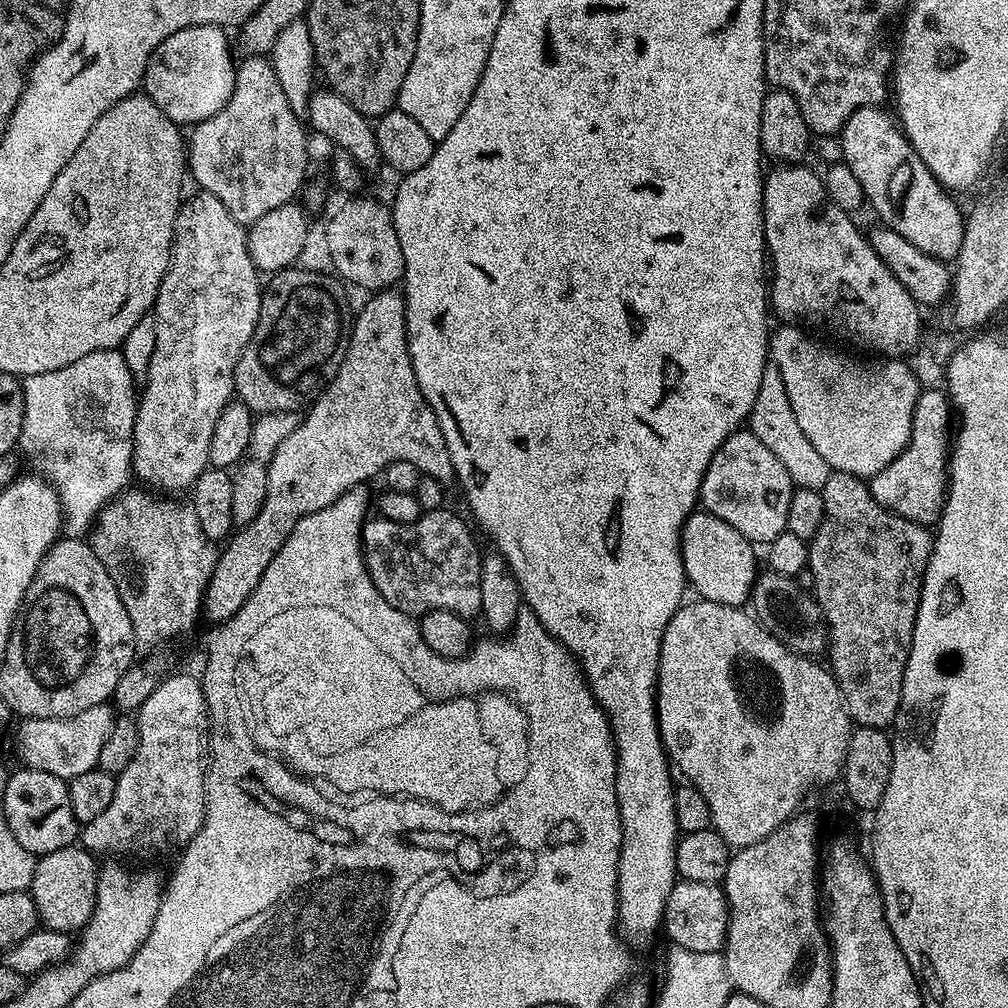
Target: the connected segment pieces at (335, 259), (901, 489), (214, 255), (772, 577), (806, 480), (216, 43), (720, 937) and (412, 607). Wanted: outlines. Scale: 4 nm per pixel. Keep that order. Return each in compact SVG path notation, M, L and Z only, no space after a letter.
M360 198L345 199L348 201L328 224L328 256L336 267L335 275L349 285L368 288L369 293L391 289L404 279L402 246L398 242L398 230L394 230L392 209L387 203L356 199Z
M925 387L914 406L912 433L908 445L886 466L886 470L871 477L873 498L886 510L915 524L935 526L940 522L944 499L948 496L948 458L950 455L950 428L948 432L950 397L943 387Z
M200 190L195 193L197 196L189 195L183 201L176 215L174 222L174 234L172 235L172 253L166 274L160 283L160 289L156 295L154 305L154 317L156 316L156 333L150 339L152 357L150 358L150 374L147 382L142 386L142 391L138 396L136 405L136 421L134 422L134 434L132 435L132 471L135 479L141 480L141 485L147 486L152 490L159 490L164 494L180 494L180 491L191 489L196 483L196 479L204 473L205 468L209 467L208 455L210 454L210 438L214 438L214 426L222 414L222 410L227 404L233 403L236 383L234 382L234 370L238 358L242 354L244 347L250 342L254 330L258 326L258 314L260 313L260 297L262 295L262 280L258 277L257 268L247 250L247 236L245 225L239 224L214 198L214 194Z
M764 570L752 585L750 608L760 625L772 636L777 636L783 644L801 656L820 658L828 646L828 629L820 605L811 591L800 587L793 577L783 576L771 570Z
M771 362L764 368L762 382L758 386L758 398L754 398L752 415L748 417L746 424L755 436L762 438L762 443L778 457L778 462L786 466L786 474L790 474L796 488L824 489L826 478L832 476L832 468L826 458L822 458L822 454L814 450L810 438L802 434L798 418L794 418L794 410L790 410L790 398L786 398L786 390L782 386L782 374Z
M190 26L186 30L178 30L178 34L170 34L166 42L157 46L156 53L149 58L148 67L144 69L143 87L146 95L158 106L158 110L166 114L166 118L181 126L195 126L218 114L218 110L226 106L236 81L236 64L232 60L231 50L228 49L228 36L229 33L223 28Z
M677 879L666 902L662 932L672 939L671 943L677 948L703 956L719 953L728 937L728 899L724 896L723 887L720 884Z
M445 506L434 510L433 512L423 513L412 524L399 524L398 522L390 522L383 518L369 519L364 525L362 534L360 535L360 550L364 554L364 565L368 567L370 578L374 582L374 586L378 586L378 594L382 594L382 598L386 598L386 602L390 602L390 606L394 606L398 610L409 614L423 614L430 610L450 610L459 616L475 617L480 612L480 603L482 602L482 586L480 585L480 561L482 559L482 551L476 545L474 537L468 533L469 521L459 516L456 512L451 512L451 507Z

